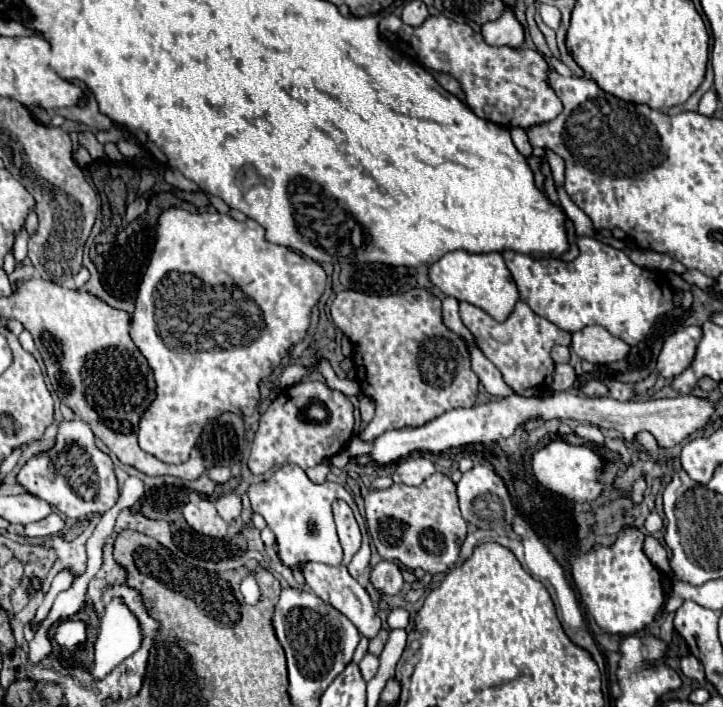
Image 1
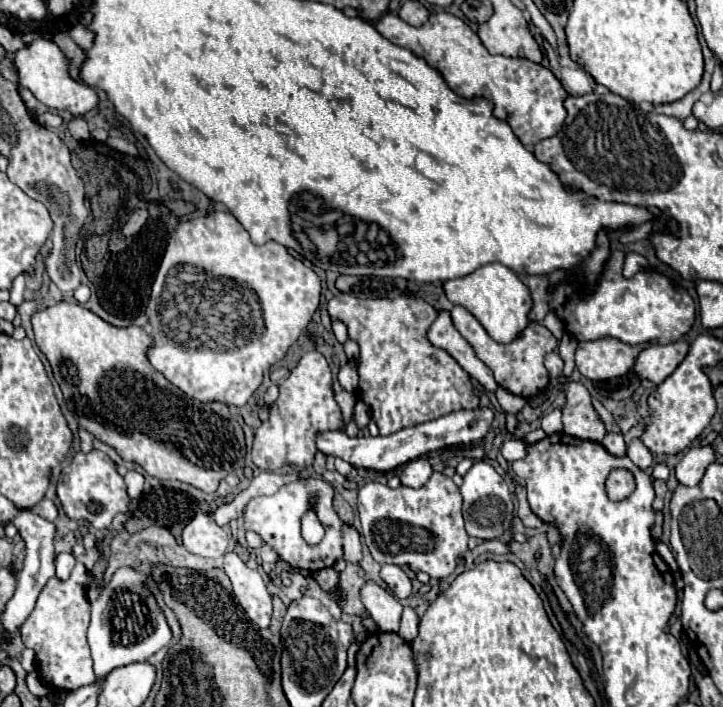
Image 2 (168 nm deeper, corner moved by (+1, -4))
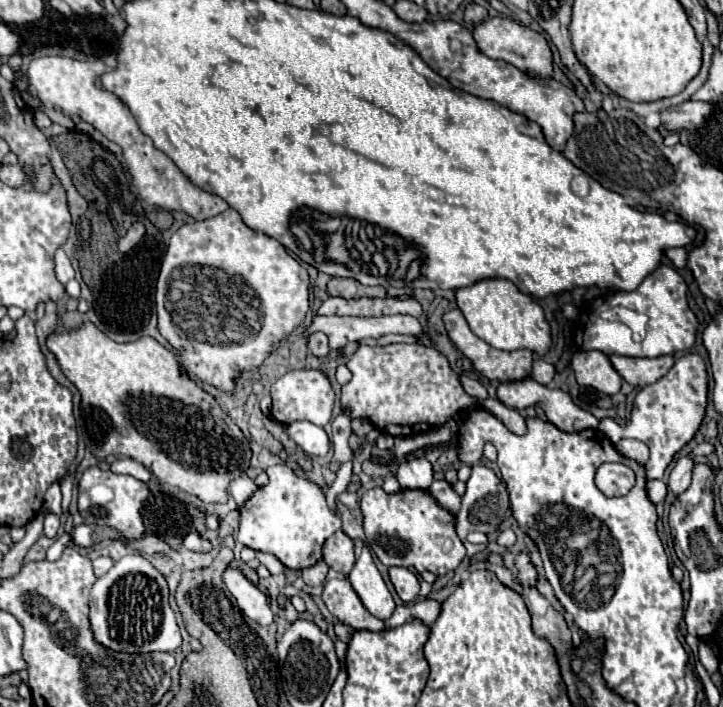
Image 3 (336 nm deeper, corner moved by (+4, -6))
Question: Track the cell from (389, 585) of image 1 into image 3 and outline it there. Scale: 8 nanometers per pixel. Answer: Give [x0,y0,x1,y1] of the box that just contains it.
[389,566,419,602]

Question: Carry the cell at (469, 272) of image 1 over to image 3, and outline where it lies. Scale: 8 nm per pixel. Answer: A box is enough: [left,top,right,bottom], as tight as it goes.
[455,278,551,354]

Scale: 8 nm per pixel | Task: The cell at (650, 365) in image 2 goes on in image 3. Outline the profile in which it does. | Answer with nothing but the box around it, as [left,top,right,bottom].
[609,356,675,388]

